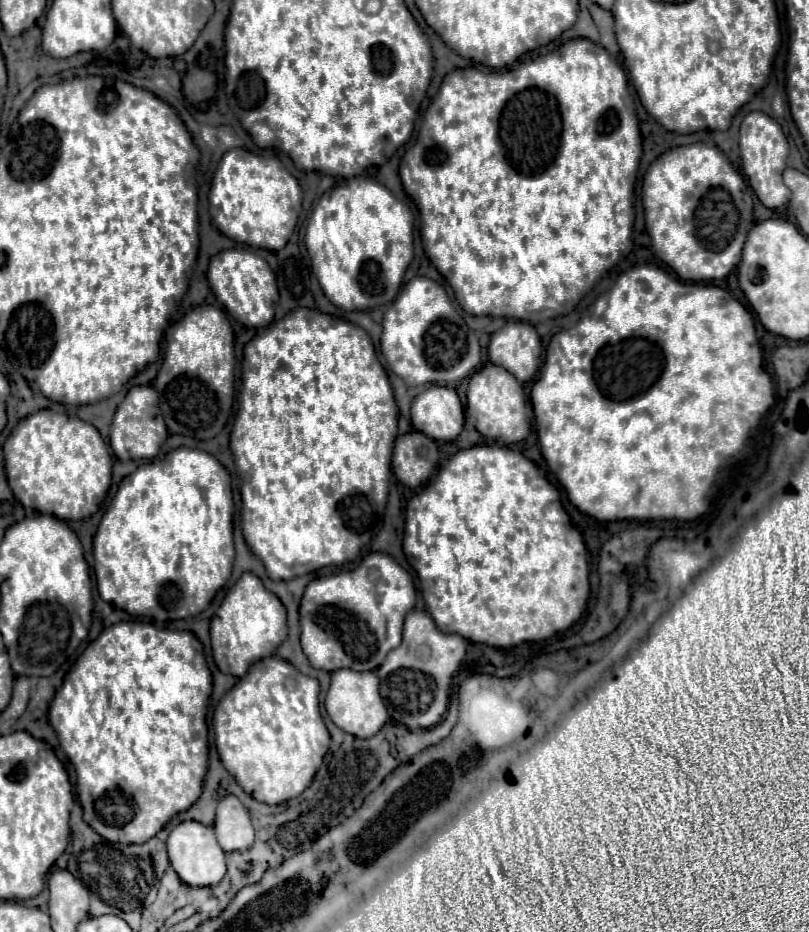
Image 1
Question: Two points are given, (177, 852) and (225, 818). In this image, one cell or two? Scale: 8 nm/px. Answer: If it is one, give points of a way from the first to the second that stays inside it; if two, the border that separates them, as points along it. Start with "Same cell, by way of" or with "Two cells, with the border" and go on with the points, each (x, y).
Two cells, with the border (214, 828), (215, 837), (217, 838), (218, 844), (222, 847), (222, 850), (224, 850), (225, 853)

